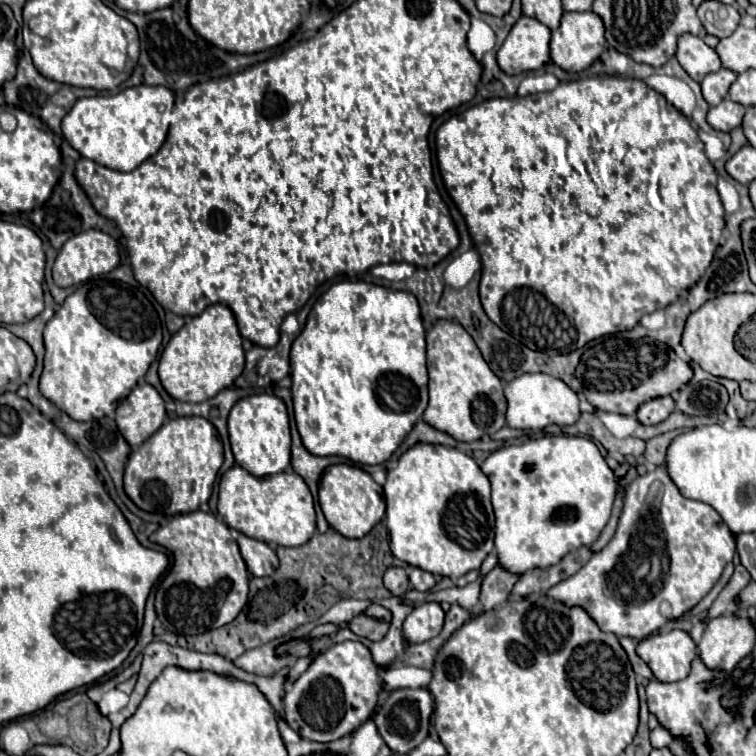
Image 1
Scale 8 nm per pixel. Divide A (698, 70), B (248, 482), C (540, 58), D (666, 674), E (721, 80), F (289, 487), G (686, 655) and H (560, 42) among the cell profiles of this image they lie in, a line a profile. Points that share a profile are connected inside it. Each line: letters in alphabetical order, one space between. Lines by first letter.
A
B F
C
D G
E
H

